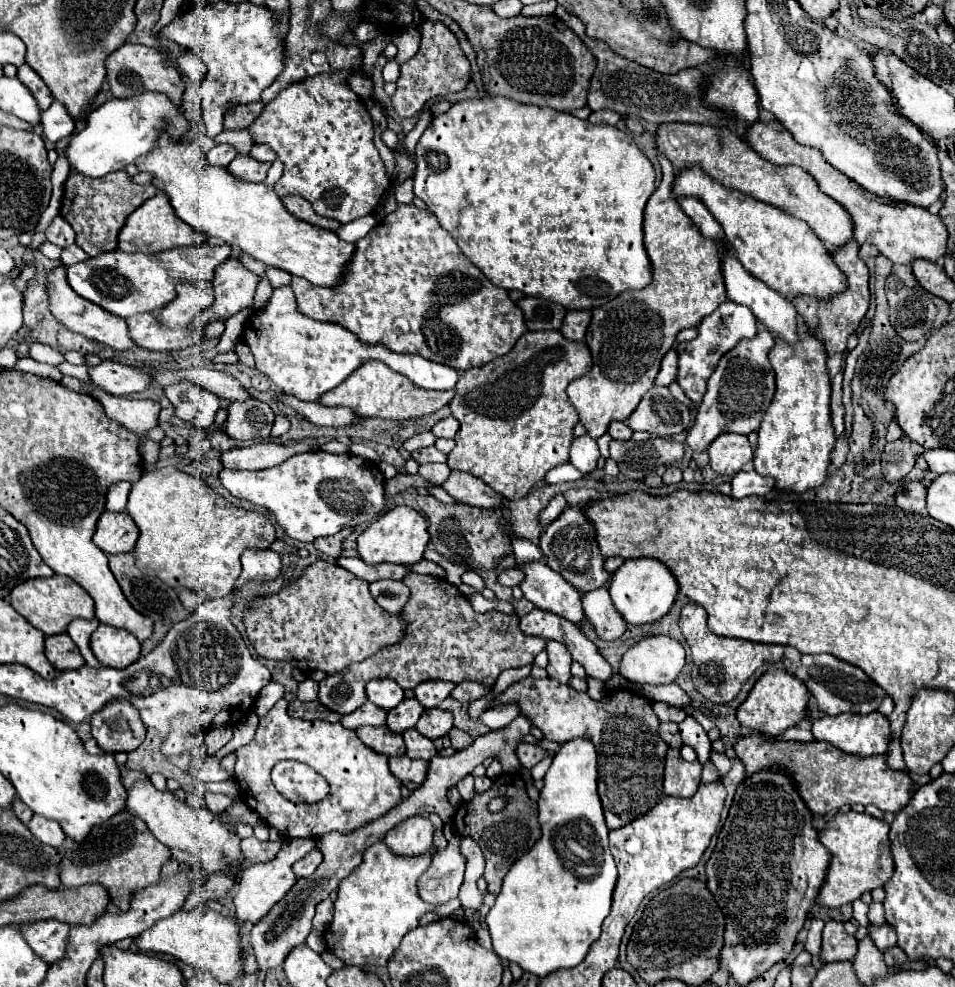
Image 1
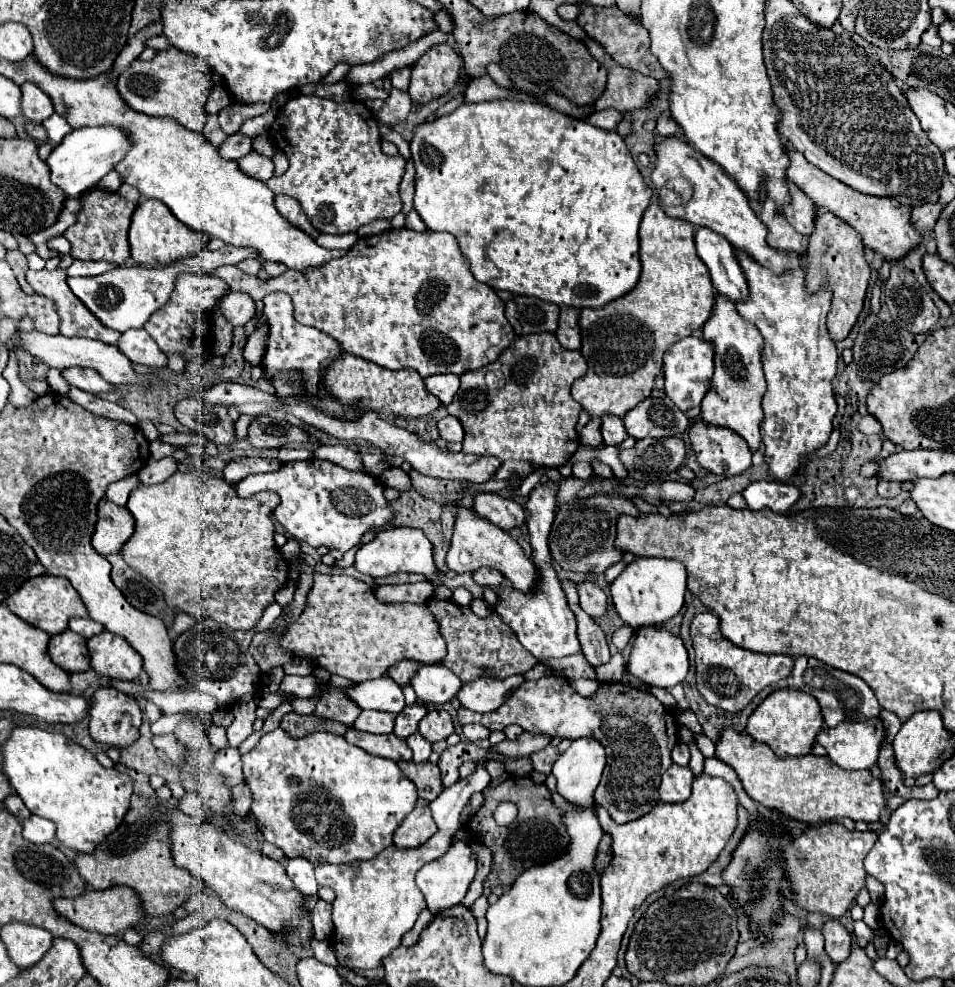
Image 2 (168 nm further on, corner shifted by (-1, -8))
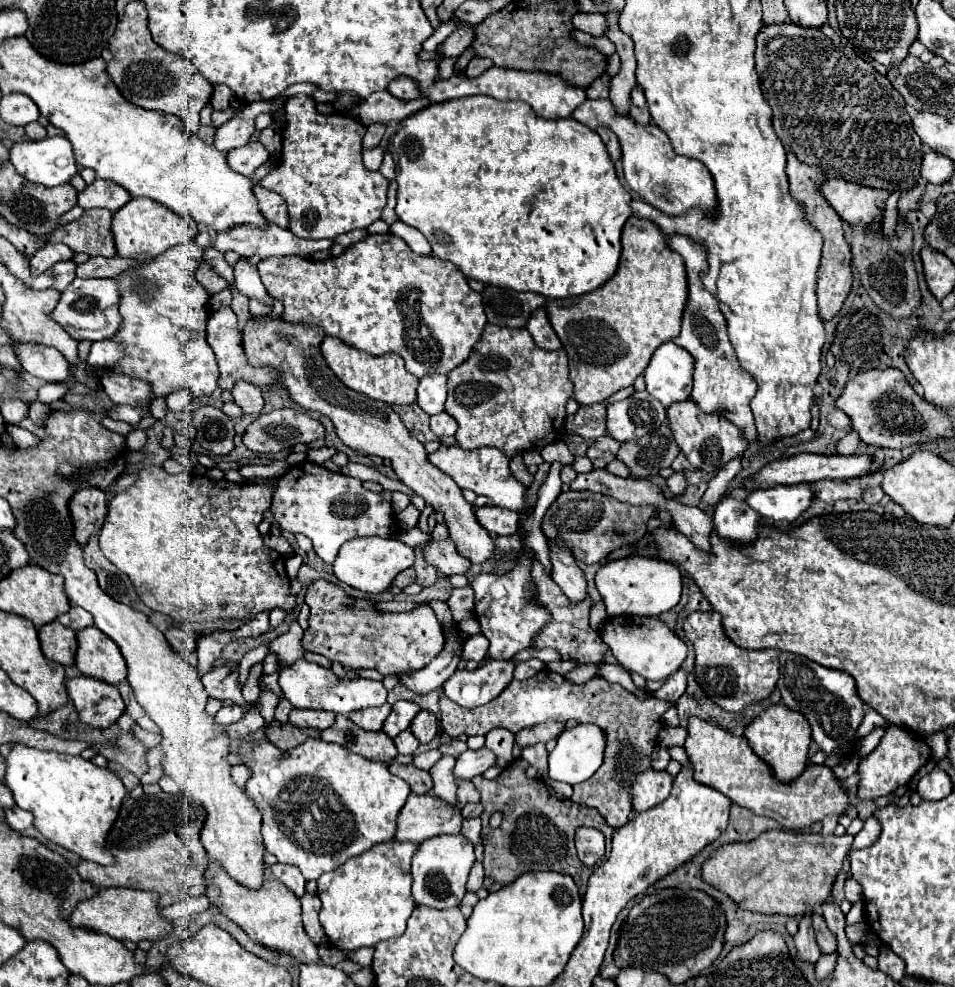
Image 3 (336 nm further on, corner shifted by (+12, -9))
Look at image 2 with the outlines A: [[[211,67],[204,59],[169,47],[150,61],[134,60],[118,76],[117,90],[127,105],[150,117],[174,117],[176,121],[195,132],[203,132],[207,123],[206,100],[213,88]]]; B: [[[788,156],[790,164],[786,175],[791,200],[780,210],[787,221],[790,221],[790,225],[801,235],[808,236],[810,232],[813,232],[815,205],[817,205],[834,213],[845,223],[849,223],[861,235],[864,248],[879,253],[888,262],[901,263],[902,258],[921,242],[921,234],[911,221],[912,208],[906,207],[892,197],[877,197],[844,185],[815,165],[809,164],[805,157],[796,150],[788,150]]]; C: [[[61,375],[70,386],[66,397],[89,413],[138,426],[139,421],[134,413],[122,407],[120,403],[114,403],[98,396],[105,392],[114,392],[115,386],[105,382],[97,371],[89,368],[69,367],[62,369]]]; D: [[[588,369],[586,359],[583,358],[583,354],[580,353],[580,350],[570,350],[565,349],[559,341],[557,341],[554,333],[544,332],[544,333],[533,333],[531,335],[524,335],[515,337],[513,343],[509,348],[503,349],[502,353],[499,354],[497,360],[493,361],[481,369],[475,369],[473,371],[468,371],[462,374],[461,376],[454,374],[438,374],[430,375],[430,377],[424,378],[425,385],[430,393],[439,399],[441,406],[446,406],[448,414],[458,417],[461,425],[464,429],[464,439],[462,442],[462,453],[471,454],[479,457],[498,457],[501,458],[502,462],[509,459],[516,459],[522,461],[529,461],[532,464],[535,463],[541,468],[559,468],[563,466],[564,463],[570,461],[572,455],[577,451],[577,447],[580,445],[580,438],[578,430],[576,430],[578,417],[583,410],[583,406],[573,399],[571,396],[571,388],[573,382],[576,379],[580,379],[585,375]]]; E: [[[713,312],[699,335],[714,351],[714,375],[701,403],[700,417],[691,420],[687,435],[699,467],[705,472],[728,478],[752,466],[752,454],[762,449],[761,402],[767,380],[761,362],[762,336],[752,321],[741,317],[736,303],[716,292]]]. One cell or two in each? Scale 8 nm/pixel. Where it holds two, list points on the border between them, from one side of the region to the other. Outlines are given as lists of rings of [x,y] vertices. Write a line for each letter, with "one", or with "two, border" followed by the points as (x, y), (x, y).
A: one
B: two, border (788, 182), (791, 181), (814, 205)
C: two, border (70, 386), (75, 386), (97, 396)
D: two, border (460, 376), (456, 393), (447, 406)
E: two, border (699, 417), (707, 422), (726, 426), (734, 430), (747, 444), (751, 454)

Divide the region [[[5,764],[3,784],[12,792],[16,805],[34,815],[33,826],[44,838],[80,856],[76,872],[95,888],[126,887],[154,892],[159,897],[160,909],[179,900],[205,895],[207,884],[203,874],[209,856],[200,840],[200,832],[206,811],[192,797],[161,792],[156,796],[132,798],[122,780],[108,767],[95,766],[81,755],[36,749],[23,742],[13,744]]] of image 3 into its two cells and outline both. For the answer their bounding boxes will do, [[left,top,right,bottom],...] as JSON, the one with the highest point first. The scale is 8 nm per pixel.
[[3,742,128,866],[76,792,209,908]]

